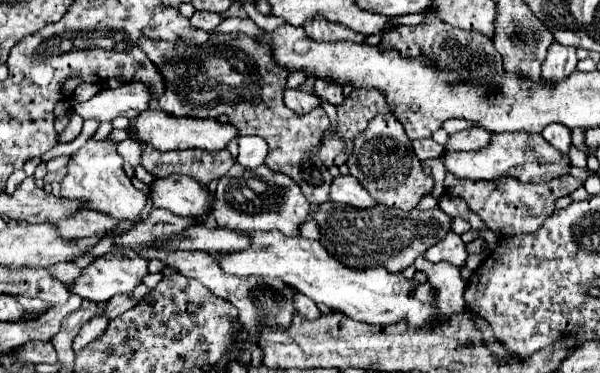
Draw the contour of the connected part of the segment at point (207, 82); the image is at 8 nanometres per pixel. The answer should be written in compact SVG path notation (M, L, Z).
M214 34L208 44L202 46L140 38L138 46L164 78L166 90L158 98L158 104L166 114L176 118L218 118L226 114L240 136L254 134L268 142L266 166L270 170L294 178L312 204L318 206L328 200L334 178L322 164L318 152L330 120L322 108L308 116L300 116L286 108L282 94L288 72L272 60L272 50L246 34Z

